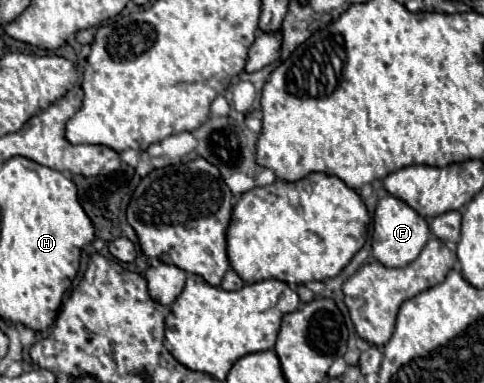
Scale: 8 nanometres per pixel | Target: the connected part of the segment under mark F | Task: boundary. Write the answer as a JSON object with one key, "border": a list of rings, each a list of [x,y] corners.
{"border":[[[384,195],[378,201],[376,213],[374,213],[374,235],[372,235],[372,249],[374,257],[386,265],[386,267],[406,267],[412,263],[420,251],[424,249],[426,241],[430,239],[430,227],[424,217],[420,217],[410,205],[400,201],[398,197]]]}

